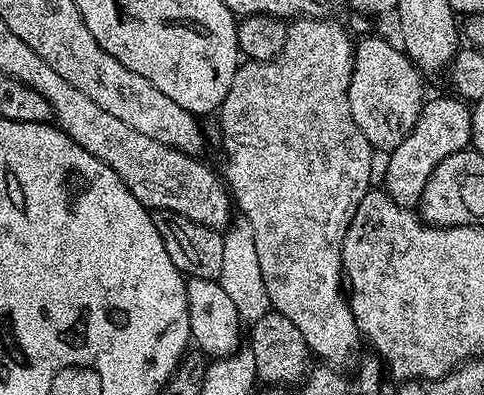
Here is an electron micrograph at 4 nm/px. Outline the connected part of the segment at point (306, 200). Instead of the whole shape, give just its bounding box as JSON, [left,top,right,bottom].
[218,17,373,367]

